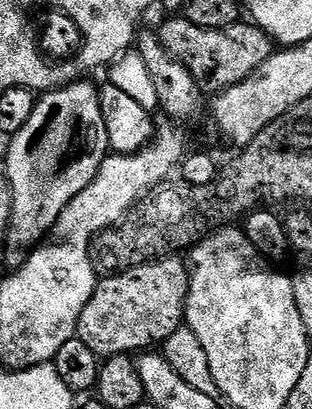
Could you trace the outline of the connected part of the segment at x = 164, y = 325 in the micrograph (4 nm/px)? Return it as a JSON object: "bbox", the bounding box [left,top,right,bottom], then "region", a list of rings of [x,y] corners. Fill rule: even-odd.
{"bbox":[76,258,190,357],"region":[[[183,258],[158,259],[121,275],[101,278],[76,326],[76,334],[101,357],[144,353],[162,345],[185,322],[190,267]]]}

